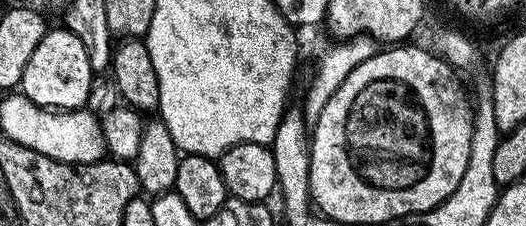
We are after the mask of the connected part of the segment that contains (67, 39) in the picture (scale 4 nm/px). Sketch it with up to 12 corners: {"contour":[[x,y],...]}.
{"contour":[[49,28],[19,90],[46,110],[86,105],[95,71],[83,40]]}

